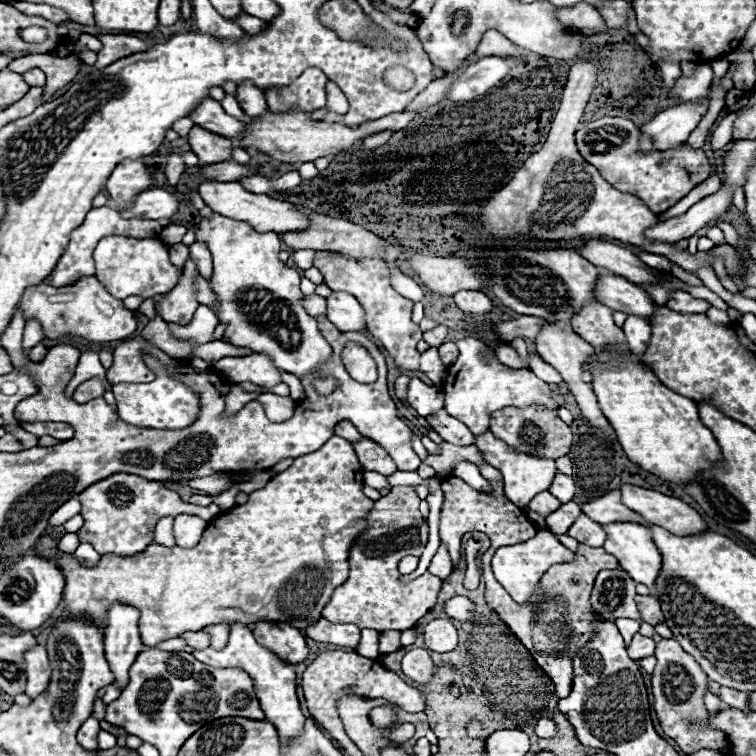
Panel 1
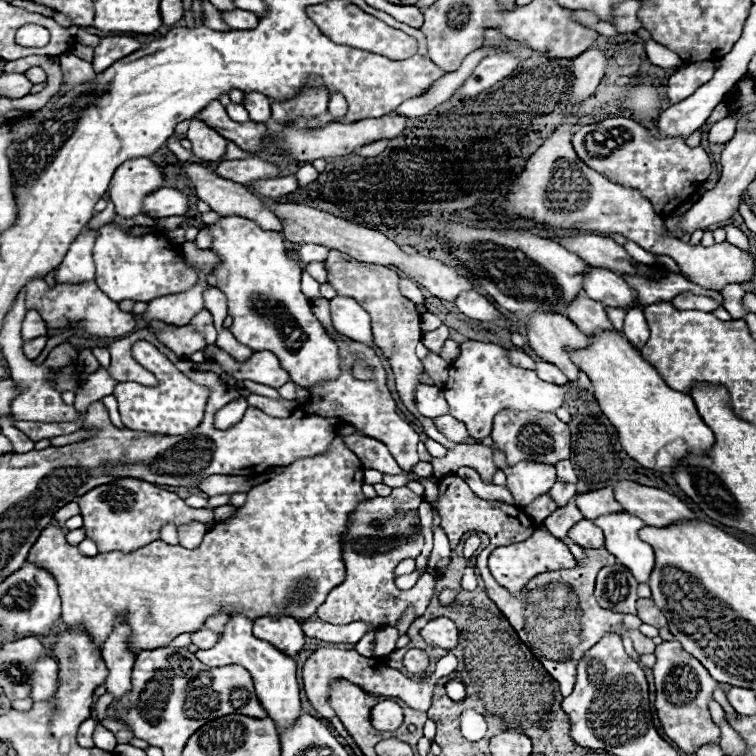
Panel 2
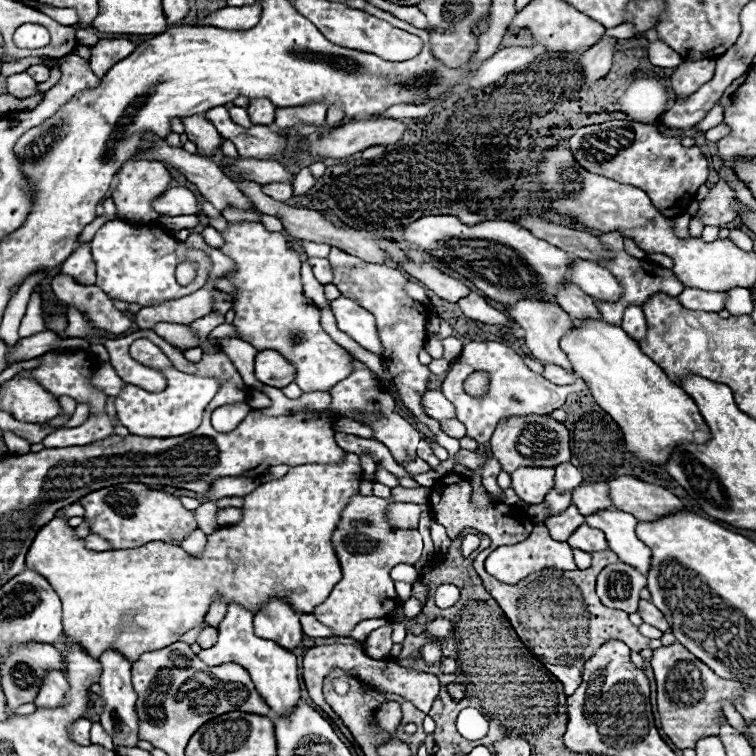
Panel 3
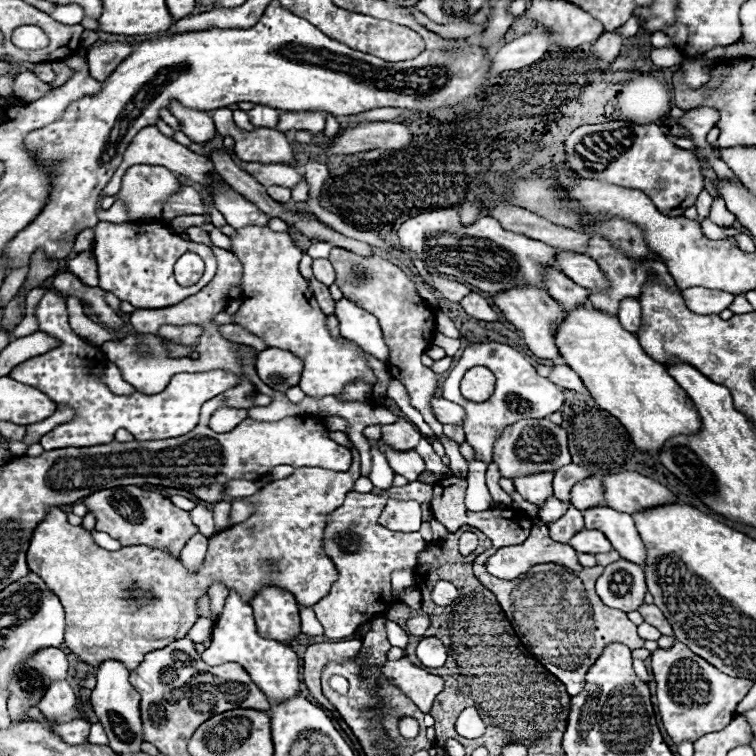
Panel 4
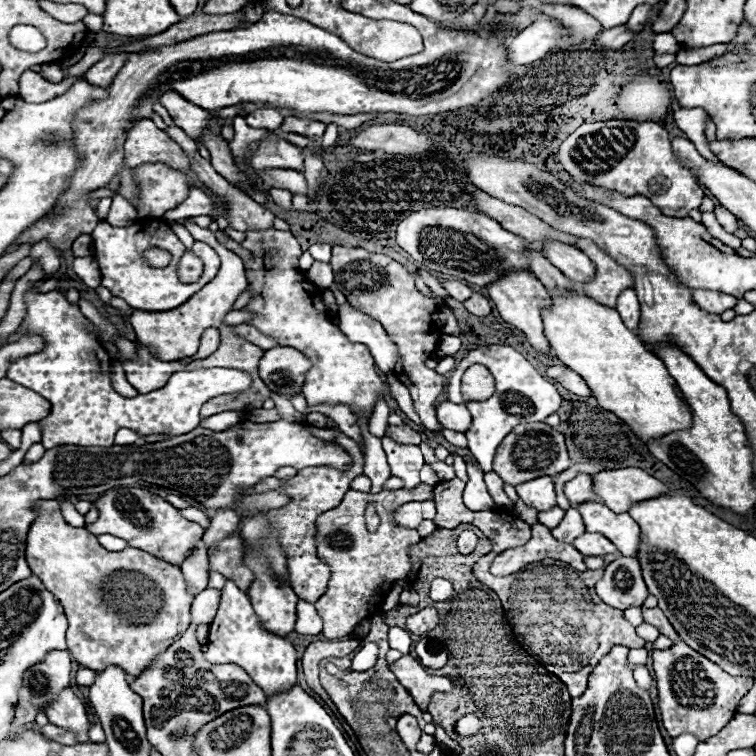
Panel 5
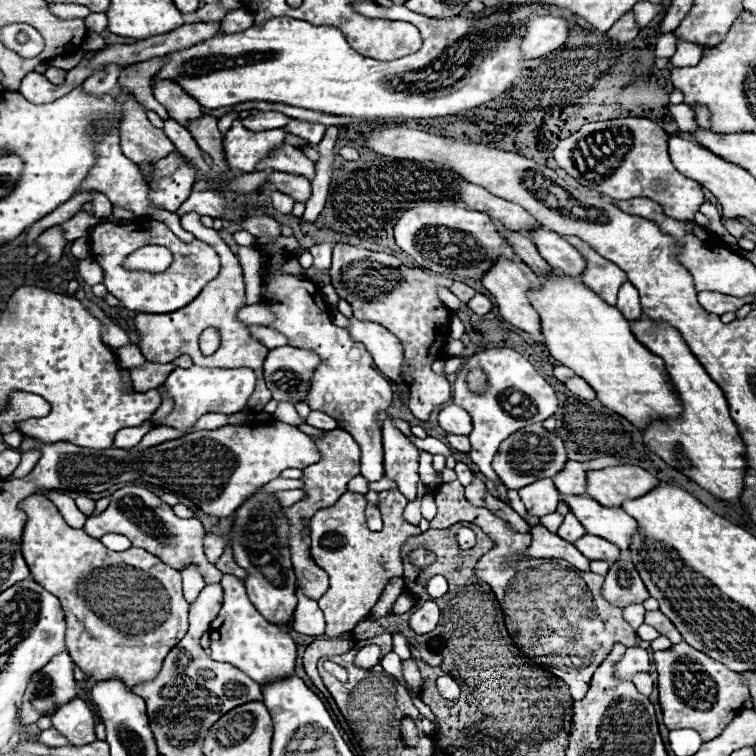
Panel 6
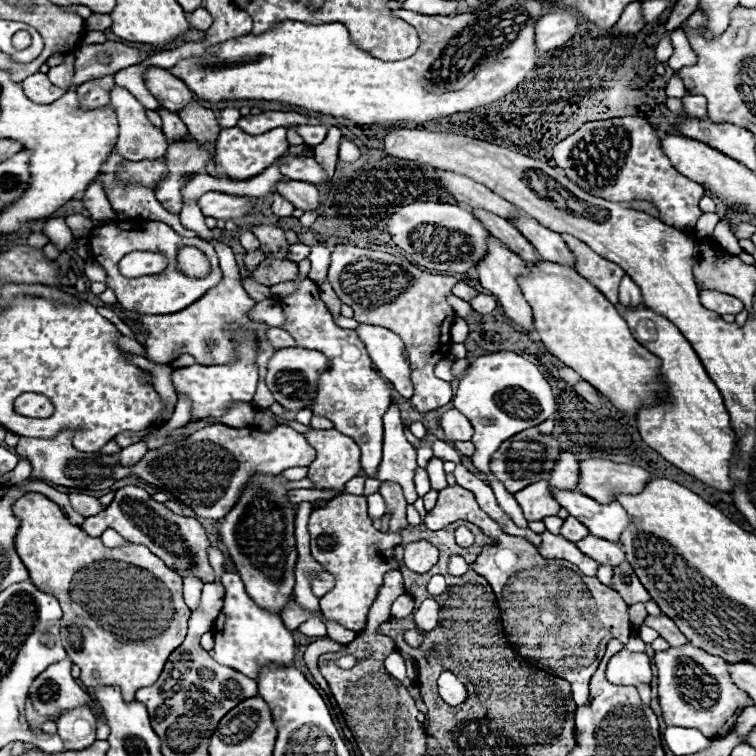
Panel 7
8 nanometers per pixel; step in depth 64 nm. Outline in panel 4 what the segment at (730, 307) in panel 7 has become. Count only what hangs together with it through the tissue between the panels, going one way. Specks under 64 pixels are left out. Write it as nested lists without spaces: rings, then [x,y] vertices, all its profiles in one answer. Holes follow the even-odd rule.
[[[698,286],[688,288],[682,294],[684,294],[688,308],[692,308],[692,312],[700,312],[700,314],[720,314],[734,300],[734,294],[720,292],[720,290],[706,290],[706,288],[698,288]]]

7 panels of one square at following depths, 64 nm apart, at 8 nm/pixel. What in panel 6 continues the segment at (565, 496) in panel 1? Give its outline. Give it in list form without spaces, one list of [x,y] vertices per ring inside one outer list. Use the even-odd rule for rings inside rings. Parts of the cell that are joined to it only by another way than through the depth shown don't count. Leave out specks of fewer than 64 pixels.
[[[554,512],[554,514],[546,514],[546,516],[542,516],[542,518],[540,518],[540,524],[546,526],[546,528],[550,528],[550,532],[558,532],[562,520],[564,520],[564,516],[560,516],[558,512]]]

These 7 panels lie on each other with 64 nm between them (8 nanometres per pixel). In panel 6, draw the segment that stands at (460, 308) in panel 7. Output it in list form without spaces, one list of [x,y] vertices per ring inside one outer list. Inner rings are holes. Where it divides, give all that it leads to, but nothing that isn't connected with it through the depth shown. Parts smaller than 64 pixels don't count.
[[[440,288],[440,300],[450,308],[450,310],[460,310],[460,306],[462,306],[462,302],[450,292],[450,290],[444,290],[444,288]]]

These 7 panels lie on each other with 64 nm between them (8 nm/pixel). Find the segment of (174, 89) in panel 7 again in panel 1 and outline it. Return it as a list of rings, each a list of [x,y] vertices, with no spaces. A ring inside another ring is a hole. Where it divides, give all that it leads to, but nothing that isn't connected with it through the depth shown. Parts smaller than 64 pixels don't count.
[[[194,126],[188,134],[188,142],[192,146],[192,152],[200,158],[202,164],[214,164],[218,160],[230,160],[230,150],[232,150],[232,140],[222,138],[206,128]]]

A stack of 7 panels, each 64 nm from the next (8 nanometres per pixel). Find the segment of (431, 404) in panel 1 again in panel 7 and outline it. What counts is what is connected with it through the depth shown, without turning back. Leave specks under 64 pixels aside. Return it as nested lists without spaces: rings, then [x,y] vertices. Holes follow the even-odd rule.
[[[448,410],[444,416],[442,416],[442,428],[444,428],[444,434],[450,442],[468,442],[472,440],[472,426],[468,422],[468,418],[464,414],[460,414],[458,410]]]

